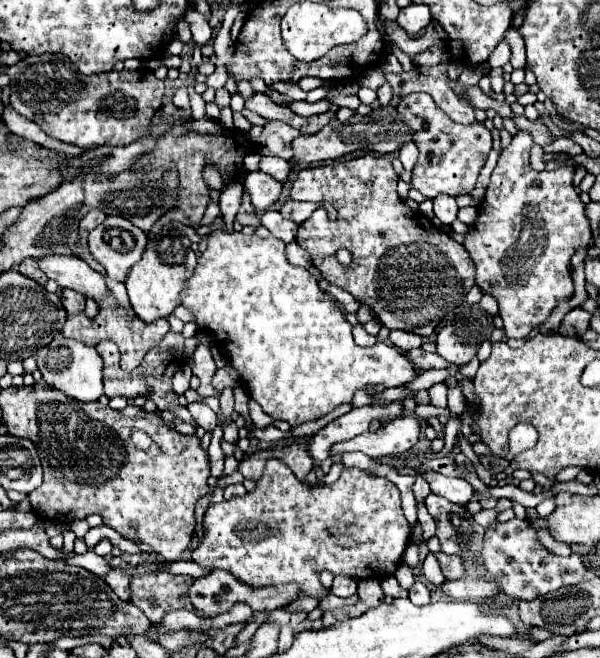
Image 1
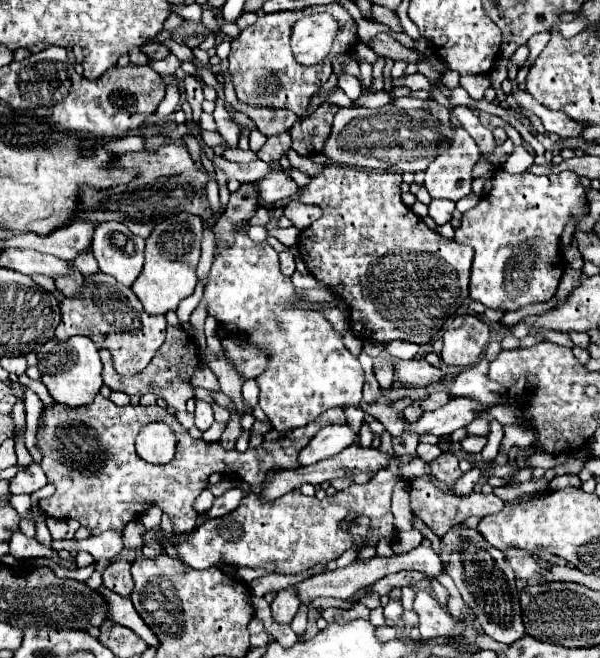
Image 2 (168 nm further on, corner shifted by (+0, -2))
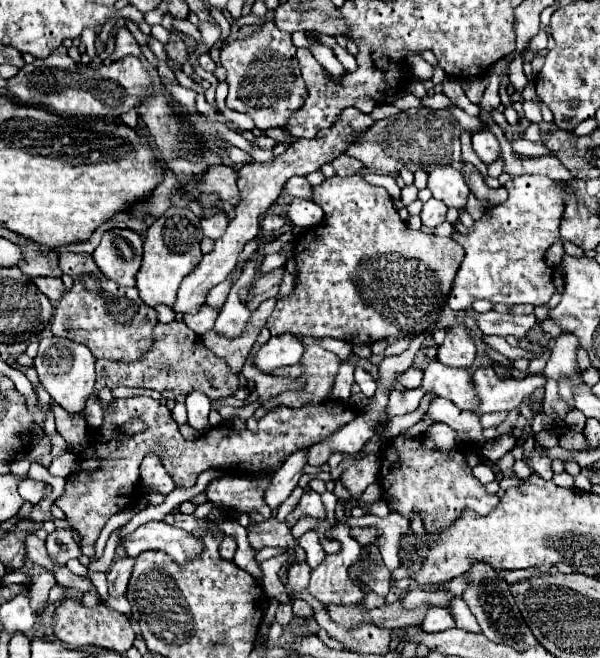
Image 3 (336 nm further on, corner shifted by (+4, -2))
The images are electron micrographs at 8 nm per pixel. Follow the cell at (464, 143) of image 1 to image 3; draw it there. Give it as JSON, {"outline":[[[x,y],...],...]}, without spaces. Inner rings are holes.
{"outline":[[[437,166],[433,172],[429,172],[429,190],[433,192],[433,198],[457,210],[465,208],[469,196],[463,174],[453,166]]]}

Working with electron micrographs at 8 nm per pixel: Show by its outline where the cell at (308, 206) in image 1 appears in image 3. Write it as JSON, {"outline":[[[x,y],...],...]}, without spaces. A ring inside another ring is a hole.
{"outline":[[[295,198],[295,200],[289,204],[287,220],[289,220],[291,226],[311,228],[311,226],[321,224],[321,220],[323,220],[323,210],[321,210],[315,202],[311,202],[311,200]]]}

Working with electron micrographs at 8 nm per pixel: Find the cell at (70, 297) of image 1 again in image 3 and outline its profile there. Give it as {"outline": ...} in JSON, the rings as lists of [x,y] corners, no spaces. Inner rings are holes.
{"outline":[[[23,246],[23,250],[27,252],[27,258],[23,260],[21,270],[23,274],[27,276],[61,276],[61,268],[59,268],[59,254],[55,252],[49,252],[49,254],[41,254],[39,250],[35,248],[29,248],[29,246]]]}

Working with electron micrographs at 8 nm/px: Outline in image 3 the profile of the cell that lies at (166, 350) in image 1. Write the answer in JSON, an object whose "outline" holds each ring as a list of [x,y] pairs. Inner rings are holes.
{"outline":[[[189,330],[189,342],[187,342],[187,336],[185,334],[179,336],[179,332],[171,332],[171,334],[157,332],[153,350],[149,350],[139,362],[125,364],[125,362],[111,362],[111,360],[96,360],[95,371],[95,390],[85,405],[85,420],[91,430],[98,430],[103,425],[103,408],[96,400],[103,386],[107,388],[117,388],[117,386],[149,388],[149,390],[161,392],[161,396],[167,400],[175,400],[177,396],[189,394],[195,390],[203,392],[209,398],[231,396],[239,384],[239,376],[229,370],[225,360],[209,352],[193,330]]]}

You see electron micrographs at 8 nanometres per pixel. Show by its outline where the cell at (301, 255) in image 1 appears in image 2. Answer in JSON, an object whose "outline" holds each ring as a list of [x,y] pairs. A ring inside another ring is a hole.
{"outline":[[[281,252],[279,260],[281,260],[281,272],[285,276],[291,276],[295,272],[295,256],[291,252]]]}

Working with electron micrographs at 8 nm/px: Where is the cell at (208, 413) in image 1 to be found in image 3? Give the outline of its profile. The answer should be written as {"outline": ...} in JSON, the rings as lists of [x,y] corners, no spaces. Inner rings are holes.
{"outline":[[[191,392],[187,394],[187,416],[189,416],[189,424],[199,430],[199,432],[207,432],[209,430],[209,422],[207,422],[207,416],[209,416],[209,398],[201,392]]]}

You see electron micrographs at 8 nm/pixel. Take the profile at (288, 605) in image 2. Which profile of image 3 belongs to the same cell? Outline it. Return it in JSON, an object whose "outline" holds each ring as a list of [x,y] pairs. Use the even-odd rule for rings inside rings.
{"outline":[[[295,564],[295,566],[291,566],[291,570],[287,574],[285,588],[289,592],[301,592],[301,590],[305,590],[307,584],[309,584],[309,574],[311,574],[311,570],[309,570],[307,564]]]}

